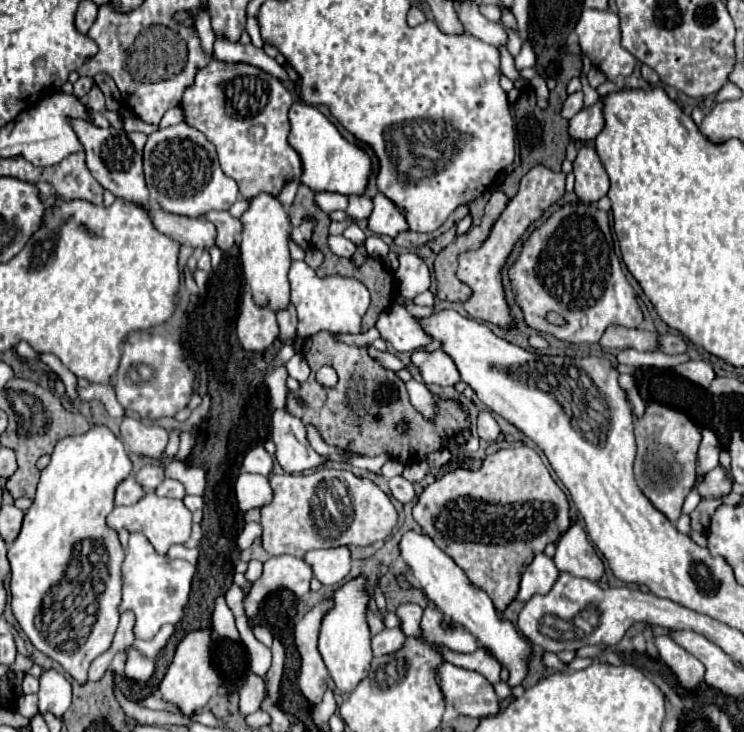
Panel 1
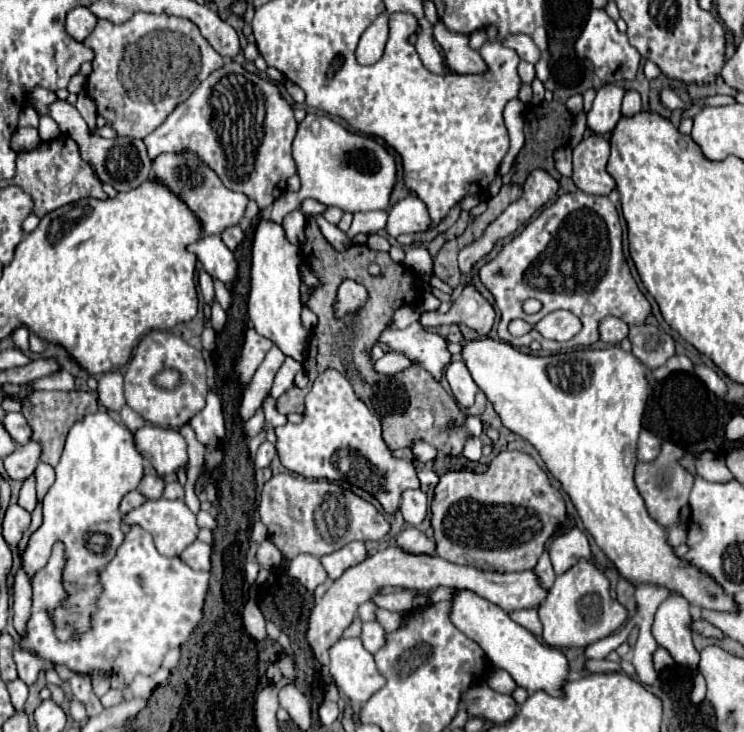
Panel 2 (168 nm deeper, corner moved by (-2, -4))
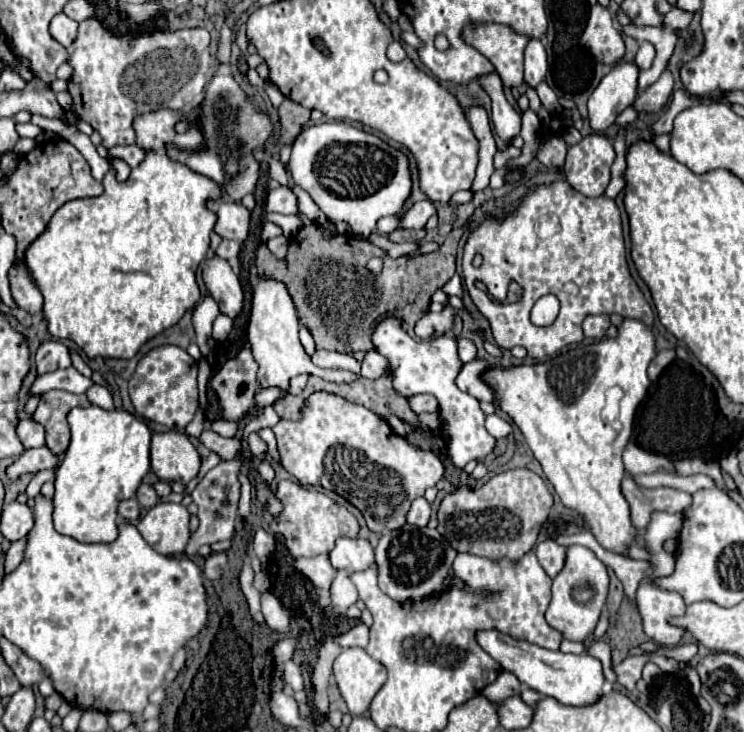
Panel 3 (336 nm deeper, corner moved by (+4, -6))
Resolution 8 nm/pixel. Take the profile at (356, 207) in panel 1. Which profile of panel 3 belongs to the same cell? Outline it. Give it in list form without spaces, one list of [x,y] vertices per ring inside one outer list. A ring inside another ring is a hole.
[[[396,215],[394,217],[384,217],[384,219],[378,221],[378,233],[382,233],[382,235],[388,235],[398,227],[400,227],[400,219]]]

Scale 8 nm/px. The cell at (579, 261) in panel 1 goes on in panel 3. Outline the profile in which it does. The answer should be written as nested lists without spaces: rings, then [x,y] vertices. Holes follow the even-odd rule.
[[[552,181],[550,185],[532,185],[532,189],[518,199],[516,205],[510,207],[508,213],[498,217],[486,217],[482,219],[470,233],[466,245],[464,245],[464,283],[466,289],[474,301],[474,305],[480,309],[480,313],[490,321],[492,335],[502,349],[512,349],[516,345],[524,347],[528,351],[528,357],[536,361],[544,361],[546,357],[552,357],[556,351],[570,343],[580,343],[584,339],[582,333],[582,321],[584,317],[592,313],[618,313],[622,317],[630,315],[630,319],[642,319],[644,323],[652,323],[654,313],[648,301],[644,299],[640,287],[630,275],[628,261],[626,261],[626,249],[624,249],[624,235],[622,235],[622,219],[620,211],[614,203],[614,199],[602,195],[596,199],[590,199],[582,193],[578,193],[568,181]],[[480,253],[484,257],[482,267],[474,267],[472,259]],[[500,279],[512,279],[524,287],[524,297],[518,303],[500,303],[490,299],[486,291],[476,289],[476,281],[482,281],[488,291],[496,291],[496,281]],[[554,293],[560,303],[560,315],[550,327],[536,327],[530,323],[530,309],[542,295]]]

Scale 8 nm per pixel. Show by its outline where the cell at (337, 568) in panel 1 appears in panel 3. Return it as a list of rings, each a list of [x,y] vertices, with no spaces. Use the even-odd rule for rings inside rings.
[[[338,539],[334,551],[330,551],[330,561],[336,569],[364,571],[374,563],[372,545],[366,539]]]

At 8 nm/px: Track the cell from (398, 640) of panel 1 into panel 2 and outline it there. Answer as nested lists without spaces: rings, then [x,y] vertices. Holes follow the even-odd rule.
[[[376,621],[364,623],[364,627],[362,627],[362,643],[370,653],[376,653],[378,649],[382,649],[386,645],[386,631],[382,629],[382,625],[376,623]]]

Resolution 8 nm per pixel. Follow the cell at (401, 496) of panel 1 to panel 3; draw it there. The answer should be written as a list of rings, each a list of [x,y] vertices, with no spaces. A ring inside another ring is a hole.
[[[422,497],[422,499],[416,499],[410,507],[410,513],[408,513],[408,523],[410,525],[416,525],[416,527],[426,527],[430,521],[430,505],[428,501]]]

